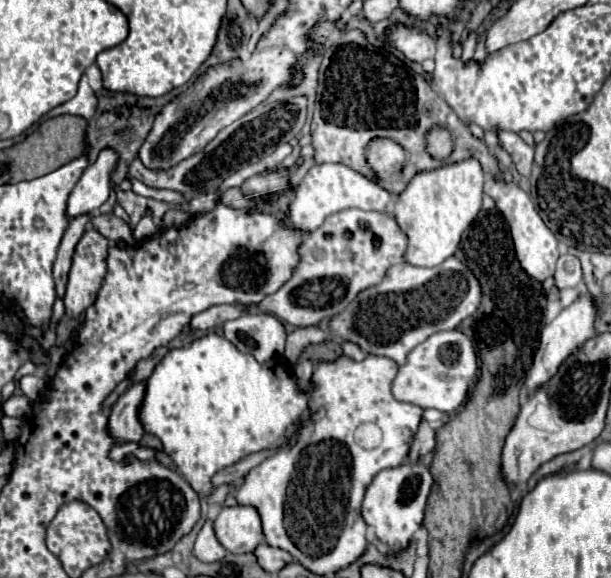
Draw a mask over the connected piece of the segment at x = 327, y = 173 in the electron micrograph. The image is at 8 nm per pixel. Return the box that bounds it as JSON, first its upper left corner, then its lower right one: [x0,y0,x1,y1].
[287,163,393,233]

